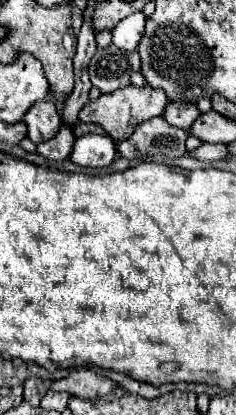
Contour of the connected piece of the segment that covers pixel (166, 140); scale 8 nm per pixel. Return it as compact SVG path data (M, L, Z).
M157 116L145 124L139 124L139 128L135 128L127 140L117 142L117 154L127 160L143 156L177 158L185 154L185 140L185 130L175 128Z

